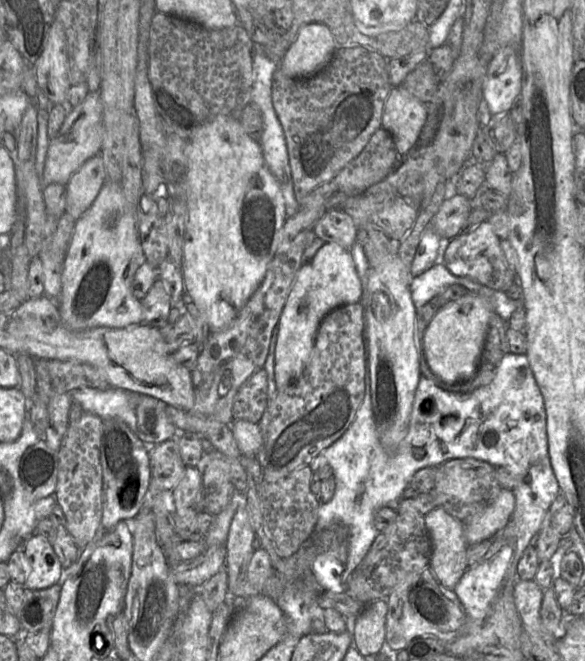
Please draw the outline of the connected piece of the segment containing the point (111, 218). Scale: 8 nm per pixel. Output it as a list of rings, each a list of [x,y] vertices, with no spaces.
[[[106,181],[92,205],[76,220],[66,249],[57,306],[62,323],[72,330],[95,327],[124,328],[143,323],[143,307],[131,290],[139,267],[146,262],[137,224],[137,208],[130,205],[120,182]]]

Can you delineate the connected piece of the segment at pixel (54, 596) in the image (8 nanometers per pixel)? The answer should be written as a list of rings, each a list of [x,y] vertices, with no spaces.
[[[61,583],[46,589],[26,589],[22,610],[18,615],[22,630],[36,632],[43,628],[51,628],[60,594]]]

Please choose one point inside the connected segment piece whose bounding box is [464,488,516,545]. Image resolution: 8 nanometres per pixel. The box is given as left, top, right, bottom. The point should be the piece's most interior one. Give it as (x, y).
(495, 516)

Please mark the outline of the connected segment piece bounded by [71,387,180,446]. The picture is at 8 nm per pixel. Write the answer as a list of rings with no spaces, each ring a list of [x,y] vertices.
[[[83,387],[72,391],[71,397],[73,403],[78,403],[84,413],[95,414],[104,421],[112,418],[124,421],[148,446],[155,446],[168,439],[175,439],[180,433],[168,418],[167,404],[149,395],[128,392],[115,387],[106,390]]]

